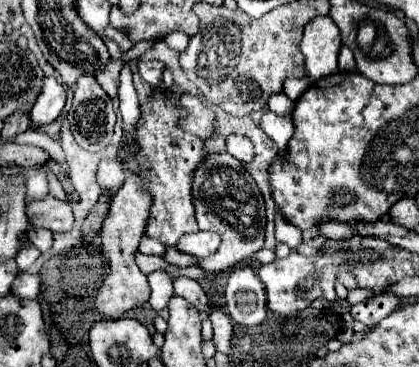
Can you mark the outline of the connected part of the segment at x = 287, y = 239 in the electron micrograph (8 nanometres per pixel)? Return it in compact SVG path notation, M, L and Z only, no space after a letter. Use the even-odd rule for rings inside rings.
M279 211L275 213L275 239L287 243L291 249L299 247L299 239L301 239L301 229L293 227L287 219L283 219Z

